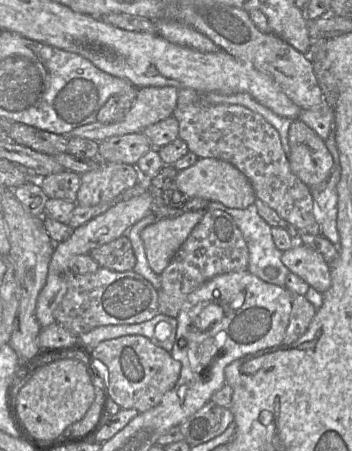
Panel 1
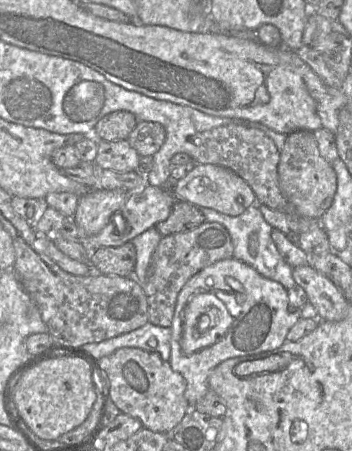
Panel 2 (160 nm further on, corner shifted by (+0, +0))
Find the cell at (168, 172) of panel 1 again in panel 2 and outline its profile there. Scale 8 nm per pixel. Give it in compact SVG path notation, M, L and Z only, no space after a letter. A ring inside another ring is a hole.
M176 199L169 217L165 221L157 223L155 227L164 237L192 230L205 221L201 207Z

